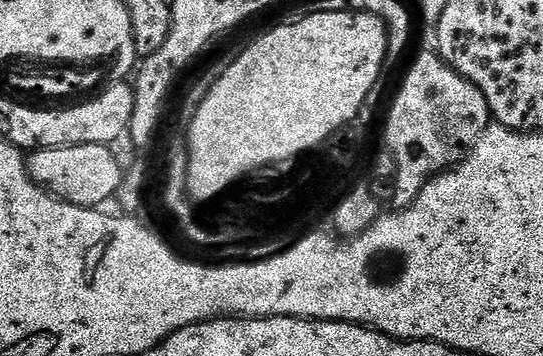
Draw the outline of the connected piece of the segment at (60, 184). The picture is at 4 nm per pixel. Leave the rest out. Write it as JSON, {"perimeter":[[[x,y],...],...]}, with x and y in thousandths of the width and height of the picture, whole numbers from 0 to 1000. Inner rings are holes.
{"perimeter":[[[133,407],[131,413],[101,413],[99,419],[64,419],[52,433],[46,455],[53,500],[77,531],[98,545],[110,565],[133,576],[149,576],[157,587],[186,581],[193,562],[206,556],[225,508],[225,480],[197,407]]]}

